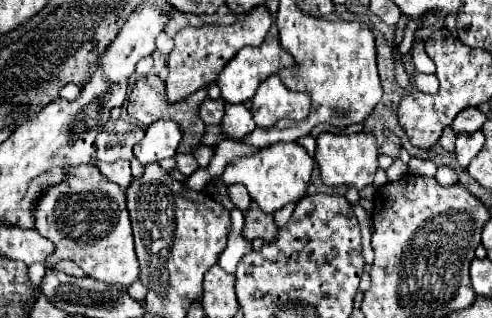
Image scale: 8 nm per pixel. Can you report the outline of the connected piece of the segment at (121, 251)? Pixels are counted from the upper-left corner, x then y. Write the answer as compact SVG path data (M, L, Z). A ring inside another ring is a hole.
M79 164L73 168L65 184L49 188L49 192L37 202L37 212L33 212L37 220L35 230L49 238L57 248L45 266L53 268L61 260L71 260L91 278L129 288L139 276L139 264L133 250L131 220L125 198L125 188L107 180L95 164Z

